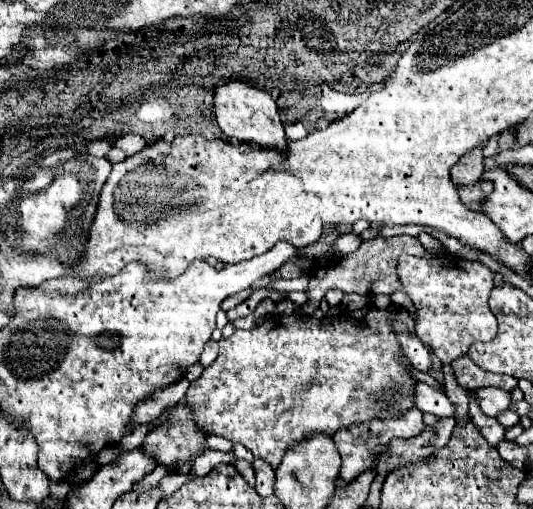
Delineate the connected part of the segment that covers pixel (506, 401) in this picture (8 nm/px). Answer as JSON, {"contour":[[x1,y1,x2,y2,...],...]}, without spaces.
{"contour":[[491,387,477,389,475,395,477,395,481,411,485,415,489,415,489,417,497,417,499,413,507,411,511,407,511,403,513,403,511,401,511,393,507,393,503,389,491,389]]}

